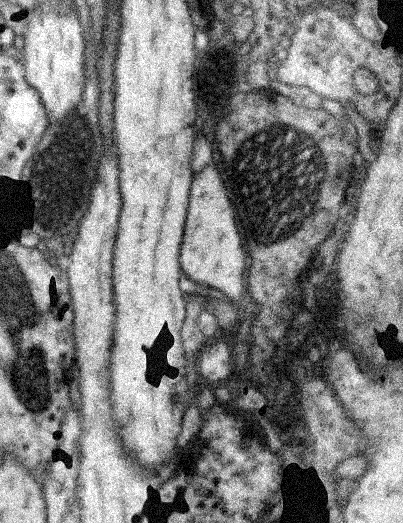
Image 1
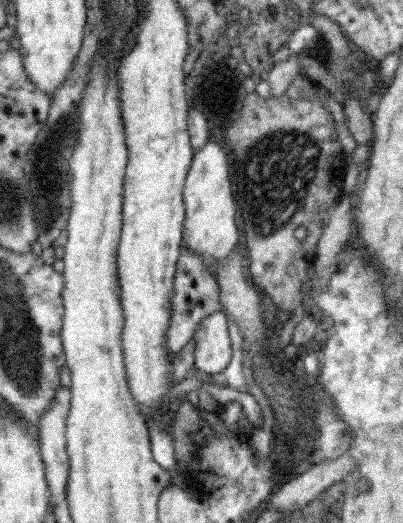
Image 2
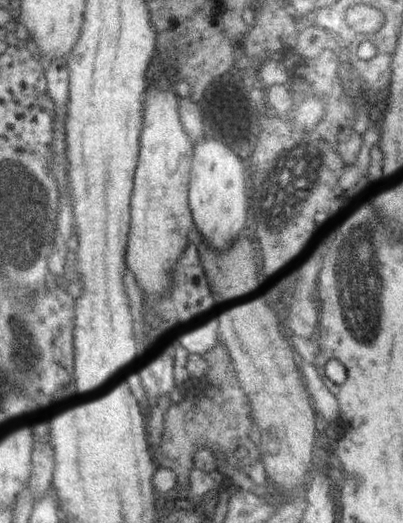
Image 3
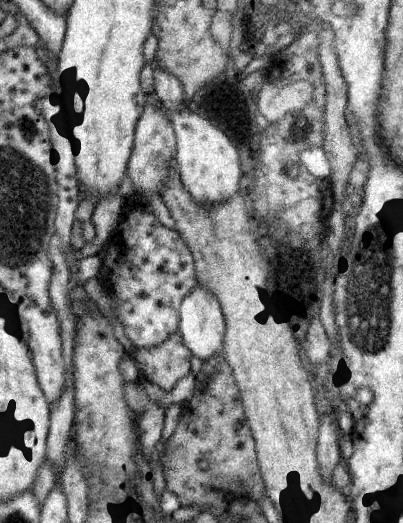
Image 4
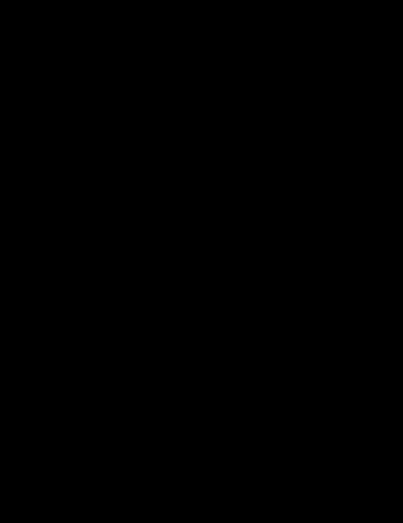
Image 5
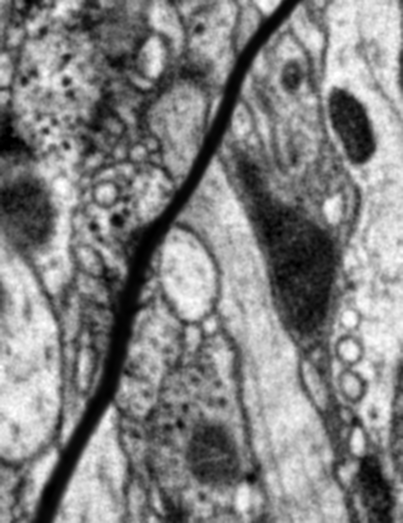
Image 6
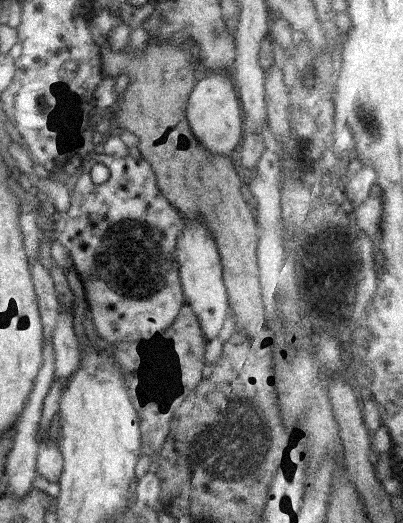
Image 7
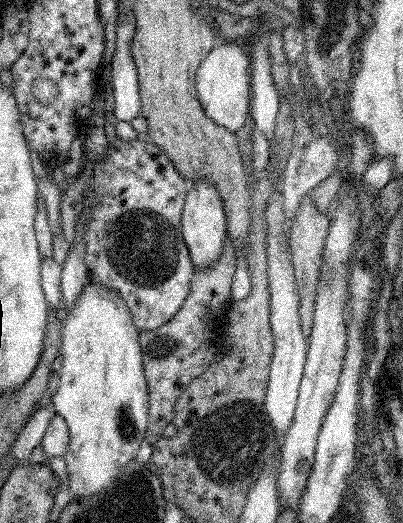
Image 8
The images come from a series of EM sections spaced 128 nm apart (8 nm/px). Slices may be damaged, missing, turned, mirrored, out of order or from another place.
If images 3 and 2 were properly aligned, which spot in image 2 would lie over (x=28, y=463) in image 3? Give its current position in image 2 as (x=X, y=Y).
(x=42, y=483)

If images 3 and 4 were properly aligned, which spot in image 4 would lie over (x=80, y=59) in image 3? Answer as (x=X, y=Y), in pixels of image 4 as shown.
(x=76, y=53)

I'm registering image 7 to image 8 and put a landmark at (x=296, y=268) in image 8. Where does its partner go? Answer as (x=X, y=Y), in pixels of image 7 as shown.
(x=301, y=257)

